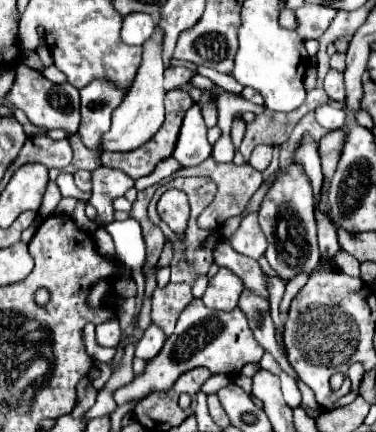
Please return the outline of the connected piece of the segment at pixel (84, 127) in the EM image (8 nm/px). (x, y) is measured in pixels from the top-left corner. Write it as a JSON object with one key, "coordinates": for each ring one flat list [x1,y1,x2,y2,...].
{"coordinates":[[94,79,90,85,80,89,82,123,78,135,88,149,100,151,100,139,110,129,112,111,122,103,126,93,128,87,120,87,108,79]]}

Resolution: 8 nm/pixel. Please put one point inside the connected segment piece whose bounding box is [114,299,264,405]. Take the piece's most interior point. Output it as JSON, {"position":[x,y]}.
{"position":[222,342]}

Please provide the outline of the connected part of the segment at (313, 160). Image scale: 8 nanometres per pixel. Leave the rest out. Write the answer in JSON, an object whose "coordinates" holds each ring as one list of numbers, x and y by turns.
{"coordinates":[[304,135,302,147,296,151,294,161,298,161,298,163,306,169,306,175,308,175,310,181,312,181,314,193,318,193,318,189,322,187,322,179,324,179,324,175,322,175,322,171,320,171,320,157,318,157,316,143,312,141,310,135]]}

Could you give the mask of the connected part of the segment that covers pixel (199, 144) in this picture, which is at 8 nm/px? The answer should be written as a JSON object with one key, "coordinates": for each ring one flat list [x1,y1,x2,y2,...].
{"coordinates":[[192,105,186,111,182,131,180,131,180,137,178,137,172,157,176,161,180,161,184,167,192,167,192,165,206,161,212,151,212,145,206,139,206,131,208,131,208,127,202,119,200,107]]}

